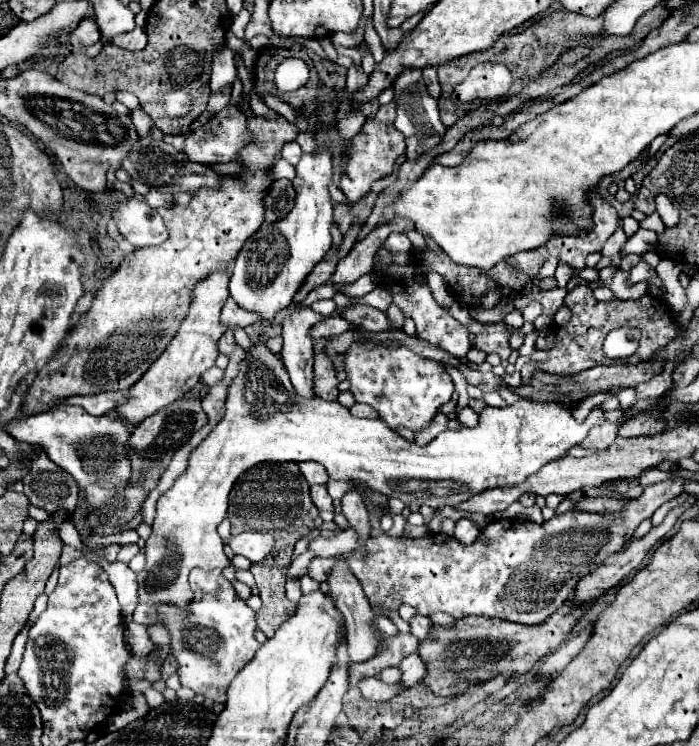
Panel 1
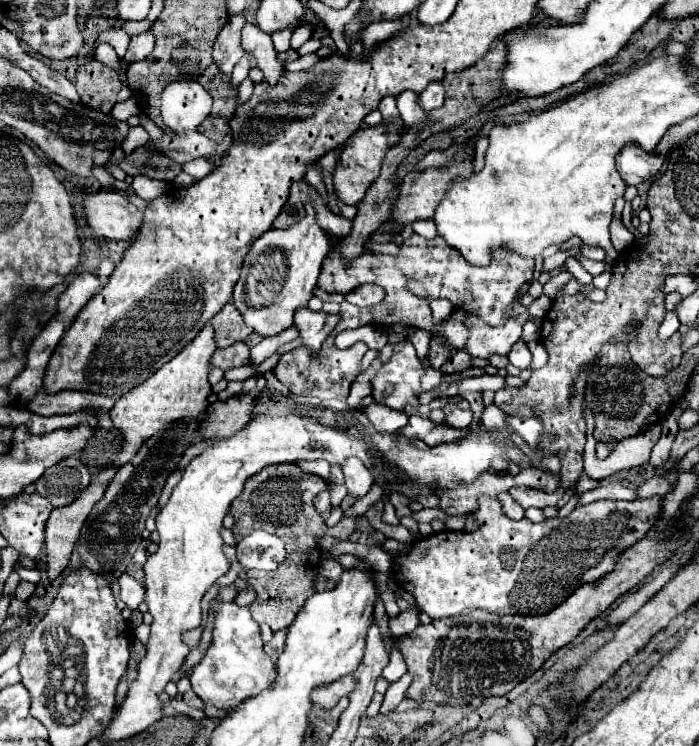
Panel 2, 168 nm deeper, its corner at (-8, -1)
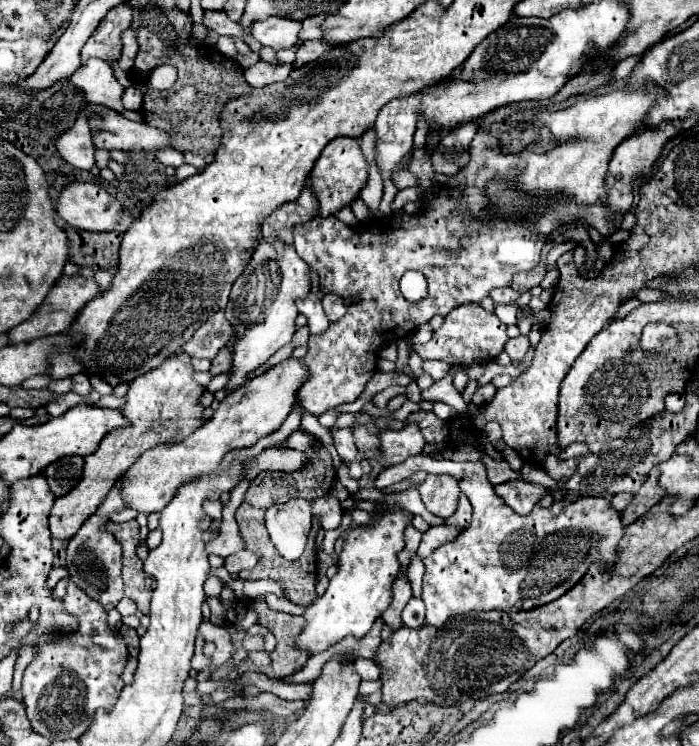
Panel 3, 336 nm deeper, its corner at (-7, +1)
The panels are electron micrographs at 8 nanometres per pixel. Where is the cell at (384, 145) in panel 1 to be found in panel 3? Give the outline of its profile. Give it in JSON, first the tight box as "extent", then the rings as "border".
{"extent":[310,138,368,218],"border":[[[334,138],[330,144],[326,144],[326,148],[322,150],[320,158],[316,160],[310,172],[310,186],[318,200],[318,216],[326,218],[330,214],[336,214],[338,208],[348,206],[366,184],[366,178],[368,178],[368,162],[360,150],[358,140]]]}

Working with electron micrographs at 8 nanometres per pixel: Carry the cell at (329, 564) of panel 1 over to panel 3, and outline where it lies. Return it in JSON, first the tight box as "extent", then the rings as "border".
{"extent":[374,456,624,626],"border":[[[412,456],[410,460],[390,466],[384,470],[376,480],[374,488],[384,490],[400,480],[410,478],[416,472],[428,474],[450,474],[460,482],[462,492],[468,496],[474,516],[472,524],[454,540],[440,546],[434,554],[424,558],[424,584],[422,584],[422,600],[426,604],[426,624],[442,626],[448,618],[456,614],[468,614],[472,610],[504,610],[504,612],[520,612],[532,610],[536,606],[548,604],[562,594],[566,594],[592,564],[598,562],[614,562],[614,552],[618,540],[624,536],[624,526],[620,522],[620,514],[610,508],[606,498],[578,498],[574,502],[560,500],[552,502],[550,508],[534,506],[534,510],[526,516],[516,514],[500,496],[496,496],[494,486],[486,476],[486,468],[482,462],[452,462],[452,460],[438,460],[432,456]]]}

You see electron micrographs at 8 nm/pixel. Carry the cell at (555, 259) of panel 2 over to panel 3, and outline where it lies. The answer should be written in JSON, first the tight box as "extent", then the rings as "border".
{"extent":[512,258,546,294],"border":[[[542,258],[542,262],[540,262],[536,268],[528,270],[528,272],[518,272],[518,274],[514,274],[512,290],[516,290],[516,292],[520,292],[520,294],[522,294],[522,292],[528,292],[530,288],[538,286],[538,284],[542,282],[544,274],[546,274],[544,266],[546,266],[546,258]]]}

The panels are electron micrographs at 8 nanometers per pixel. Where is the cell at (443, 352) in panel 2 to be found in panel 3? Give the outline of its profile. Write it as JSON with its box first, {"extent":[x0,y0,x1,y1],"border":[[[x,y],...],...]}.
{"extent":[412,304,506,366],"border":[[[462,304],[444,318],[444,324],[438,330],[434,330],[430,342],[416,344],[412,348],[420,354],[422,360],[442,360],[450,366],[474,366],[494,360],[502,352],[506,342],[506,324],[502,324],[492,312],[486,312],[480,304]]]}

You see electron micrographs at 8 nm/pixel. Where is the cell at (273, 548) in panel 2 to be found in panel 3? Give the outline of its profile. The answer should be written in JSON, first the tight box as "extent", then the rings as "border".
{"extent":[226,550,258,574],"border":[[[240,550],[240,552],[236,552],[236,554],[232,554],[232,556],[228,556],[226,558],[226,570],[230,572],[230,574],[238,574],[240,570],[246,570],[246,568],[254,568],[258,564],[258,556],[254,554],[254,552],[250,552],[250,550]]]}

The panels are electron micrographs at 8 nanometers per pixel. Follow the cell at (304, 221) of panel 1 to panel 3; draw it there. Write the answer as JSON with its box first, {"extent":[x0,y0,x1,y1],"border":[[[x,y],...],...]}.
{"extent":[224,240,310,392],"border":[[[280,240],[270,244],[270,242],[260,242],[258,248],[252,254],[250,264],[246,266],[246,270],[242,272],[242,276],[234,282],[234,288],[230,292],[230,300],[228,306],[224,310],[226,320],[234,326],[234,340],[232,340],[232,368],[230,368],[230,380],[226,382],[226,390],[234,392],[242,386],[246,386],[246,380],[250,374],[254,374],[258,368],[262,368],[268,358],[284,344],[288,344],[292,340],[292,334],[296,332],[296,298],[304,298],[310,292],[310,268],[306,266],[304,260],[298,258],[298,254],[294,252],[294,246],[286,246]]]}

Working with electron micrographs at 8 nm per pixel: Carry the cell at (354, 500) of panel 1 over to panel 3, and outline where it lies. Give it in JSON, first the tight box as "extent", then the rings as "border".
{"extent":[332,428,356,460],"border":[[[332,428],[332,438],[334,438],[334,446],[338,450],[338,454],[342,458],[352,460],[356,456],[356,442],[354,442],[354,430],[352,428]]]}

